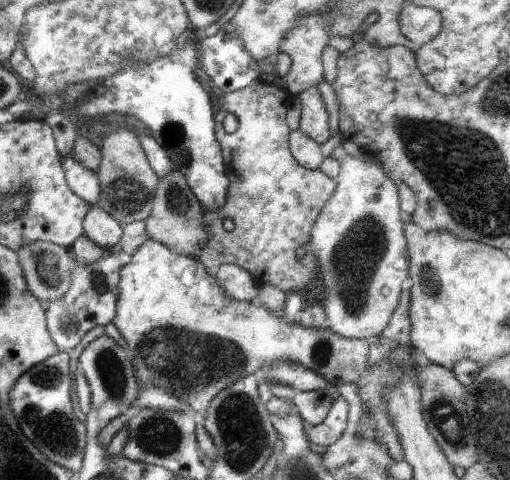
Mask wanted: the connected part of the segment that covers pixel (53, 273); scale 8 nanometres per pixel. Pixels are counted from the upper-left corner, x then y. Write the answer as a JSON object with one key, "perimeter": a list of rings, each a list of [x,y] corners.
{"perimeter":[[[45,240],[22,245],[18,251],[26,285],[39,301],[52,302],[68,291],[73,259],[71,249]]]}

